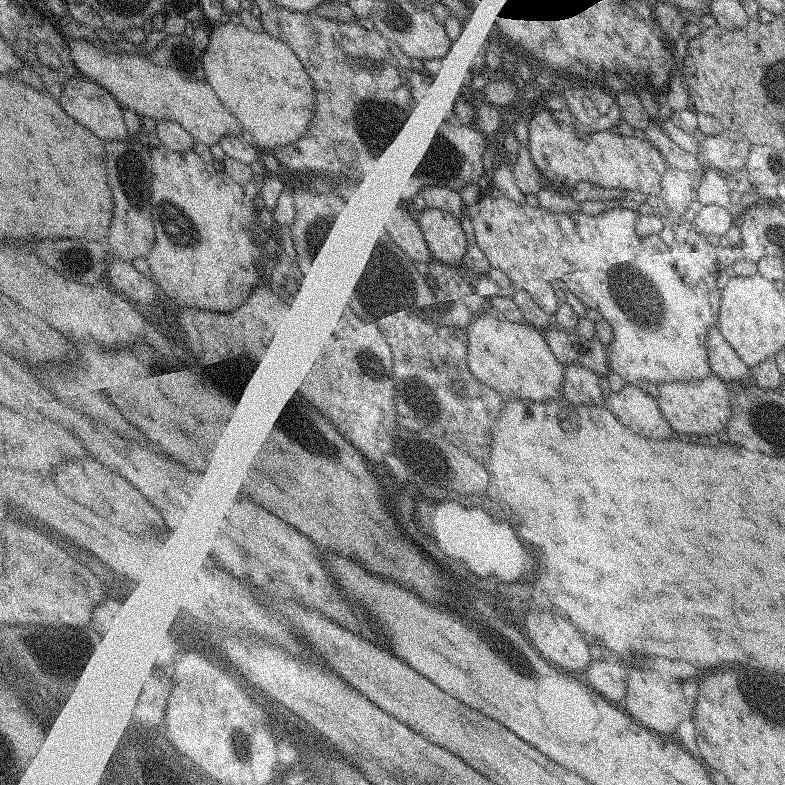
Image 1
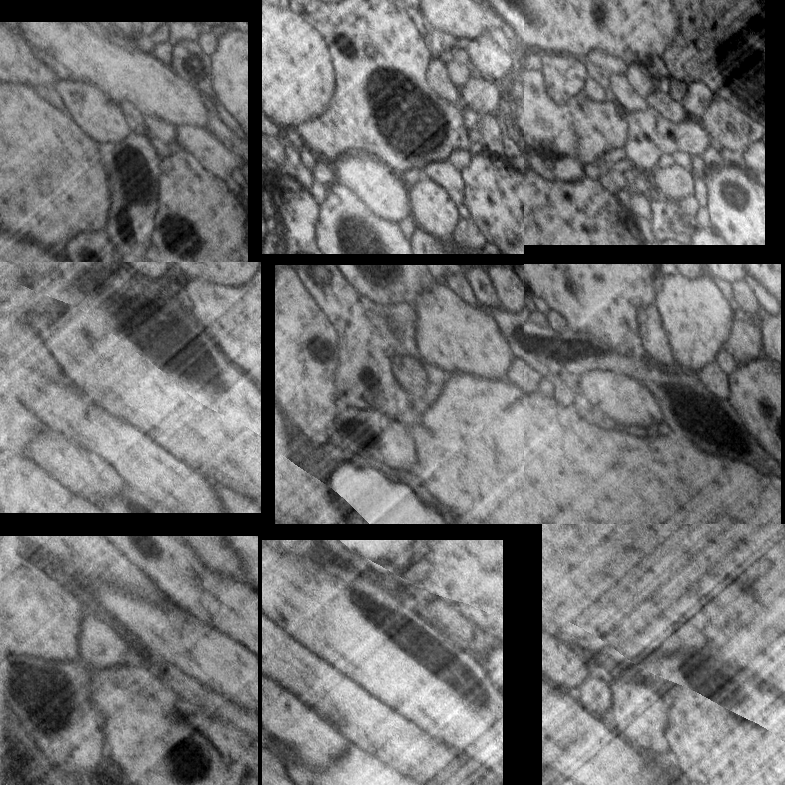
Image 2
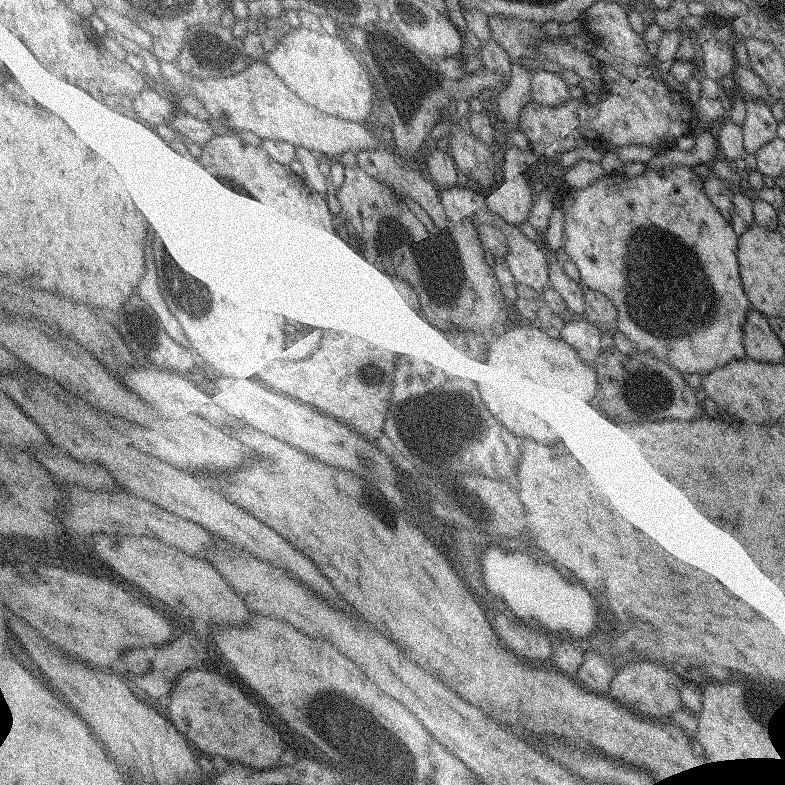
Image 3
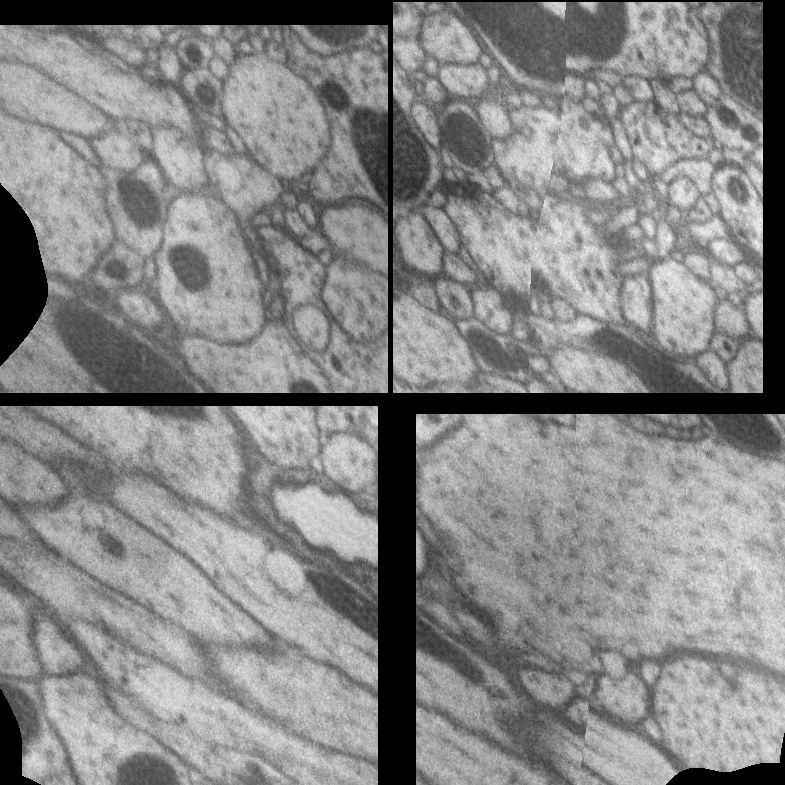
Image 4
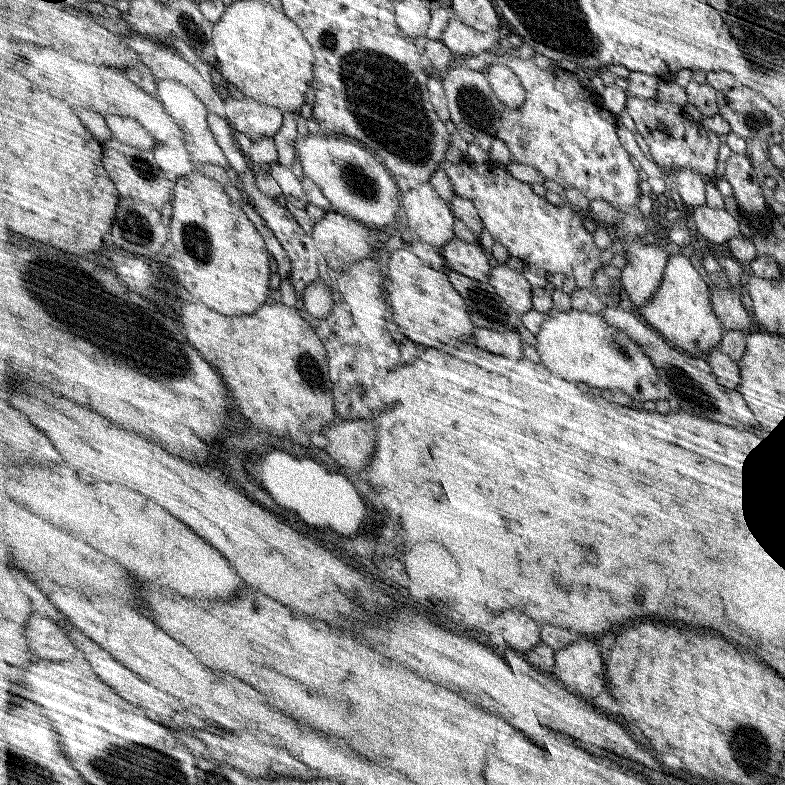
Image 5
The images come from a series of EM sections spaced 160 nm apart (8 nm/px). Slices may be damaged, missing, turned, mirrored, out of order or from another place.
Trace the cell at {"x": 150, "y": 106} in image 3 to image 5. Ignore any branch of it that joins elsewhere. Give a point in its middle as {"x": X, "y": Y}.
{"x": 131, "y": 131}

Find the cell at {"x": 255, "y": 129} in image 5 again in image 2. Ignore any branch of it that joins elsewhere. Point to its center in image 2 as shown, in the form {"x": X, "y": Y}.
{"x": 204, "y": 144}

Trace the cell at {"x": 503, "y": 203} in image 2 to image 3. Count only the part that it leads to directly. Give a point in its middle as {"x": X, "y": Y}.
{"x": 648, "y": 234}

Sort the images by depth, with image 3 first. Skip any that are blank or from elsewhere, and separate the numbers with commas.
3, 1, 2, 4, 5

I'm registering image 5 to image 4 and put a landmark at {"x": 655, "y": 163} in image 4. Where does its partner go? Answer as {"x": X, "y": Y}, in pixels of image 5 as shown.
{"x": 669, "y": 160}

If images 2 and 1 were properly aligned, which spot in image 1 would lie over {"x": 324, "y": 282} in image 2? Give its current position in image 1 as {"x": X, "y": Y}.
{"x": 283, "y": 286}

